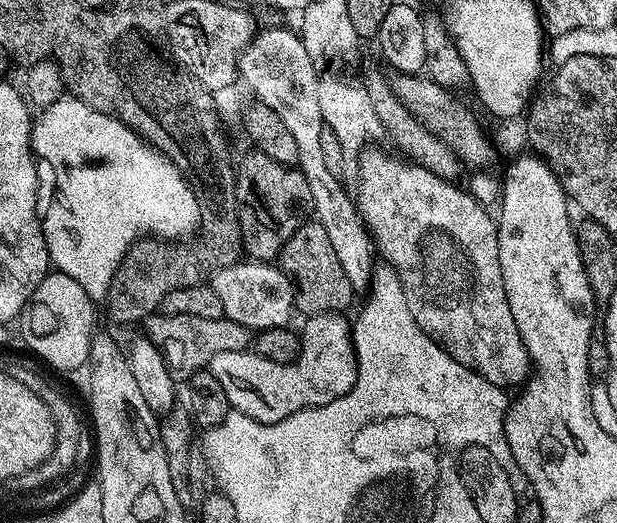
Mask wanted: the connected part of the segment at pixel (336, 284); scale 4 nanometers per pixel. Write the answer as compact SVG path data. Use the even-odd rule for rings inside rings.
M304 222L295 233L283 244L277 257L277 267L291 280L295 290L296 309L310 318L319 318L324 314L343 314L351 304L351 299L356 299L357 293L351 288L349 278L345 278L345 270L341 270L341 262L337 262L337 254L329 242L329 234L325 234L325 226L317 222Z

